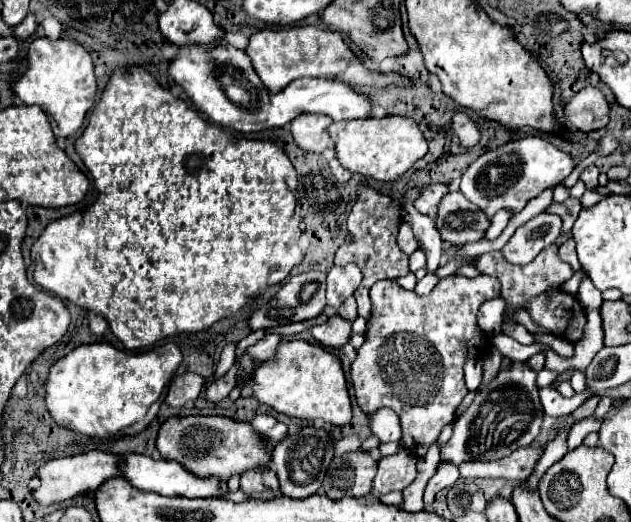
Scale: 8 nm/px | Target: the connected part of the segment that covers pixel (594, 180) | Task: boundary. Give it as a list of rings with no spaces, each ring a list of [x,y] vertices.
[[[590,165],[590,167],[586,167],[584,169],[584,173],[582,173],[582,181],[588,185],[588,189],[592,189],[592,187],[596,187],[598,185],[598,175],[600,175],[600,171],[598,171],[598,167],[596,165]]]

